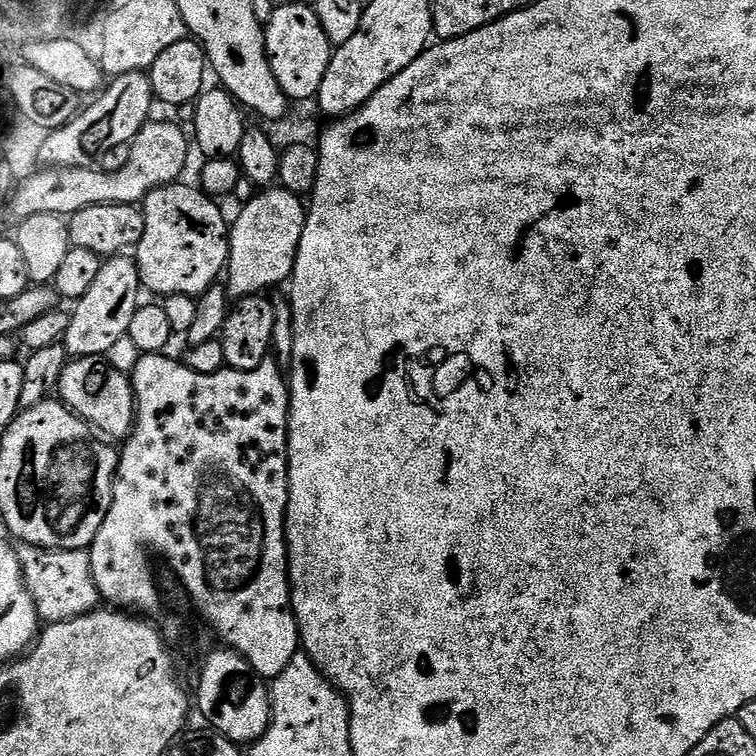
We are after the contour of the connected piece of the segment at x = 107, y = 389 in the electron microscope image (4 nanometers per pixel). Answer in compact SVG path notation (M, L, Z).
M94 356L69 359L61 372L58 396L75 416L81 416L109 441L123 442L132 433L136 399L132 396L129 373L114 370L114 366L110 366L107 359Z

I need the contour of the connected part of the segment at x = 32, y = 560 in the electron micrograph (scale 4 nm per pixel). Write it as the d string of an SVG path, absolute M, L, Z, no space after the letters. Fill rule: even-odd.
M45 548L19 549L24 583L34 598L41 621L57 624L75 616L95 612L101 603L94 578L90 574L90 558L85 550L46 550Z

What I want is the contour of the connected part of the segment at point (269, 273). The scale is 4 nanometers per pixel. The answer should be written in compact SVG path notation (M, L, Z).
M269 186L257 191L239 211L228 233L226 291L229 297L259 296L279 289L283 280L285 283L292 279L298 242L302 242L302 230L308 217L305 201L290 190Z

